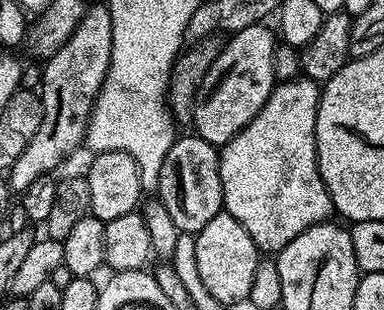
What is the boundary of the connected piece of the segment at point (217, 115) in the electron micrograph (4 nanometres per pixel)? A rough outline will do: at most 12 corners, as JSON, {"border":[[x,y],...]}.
{"border":[[275,32],[232,33],[198,88],[192,131],[224,146],[273,92]]}

